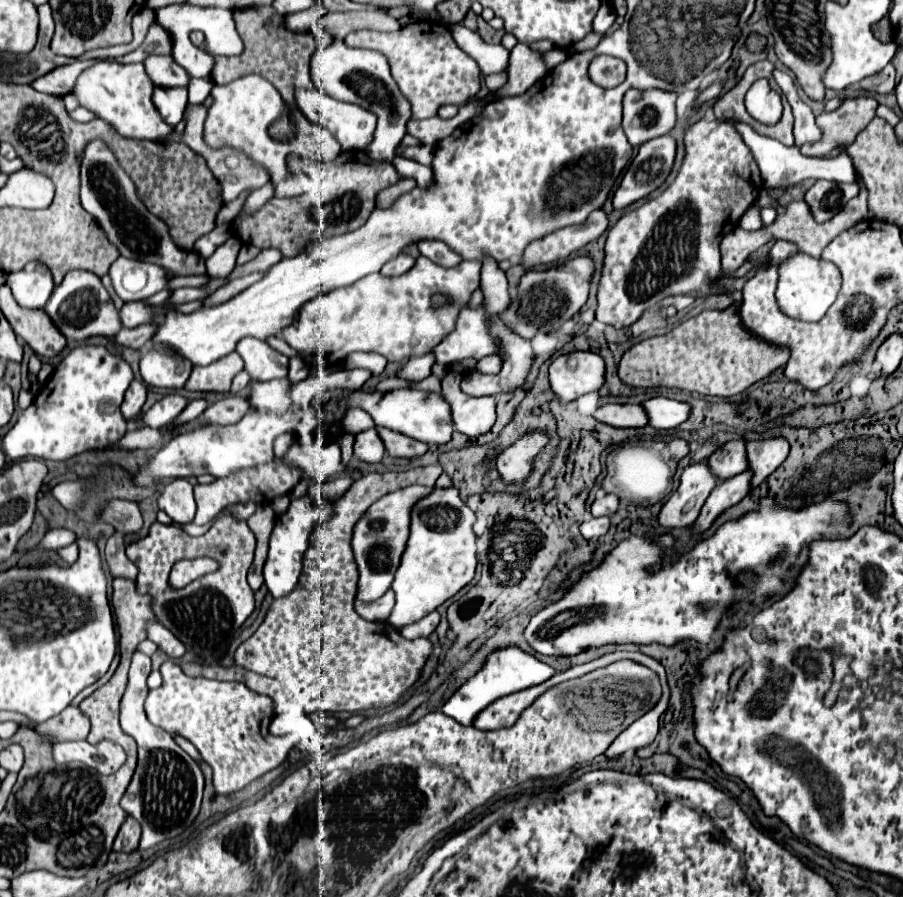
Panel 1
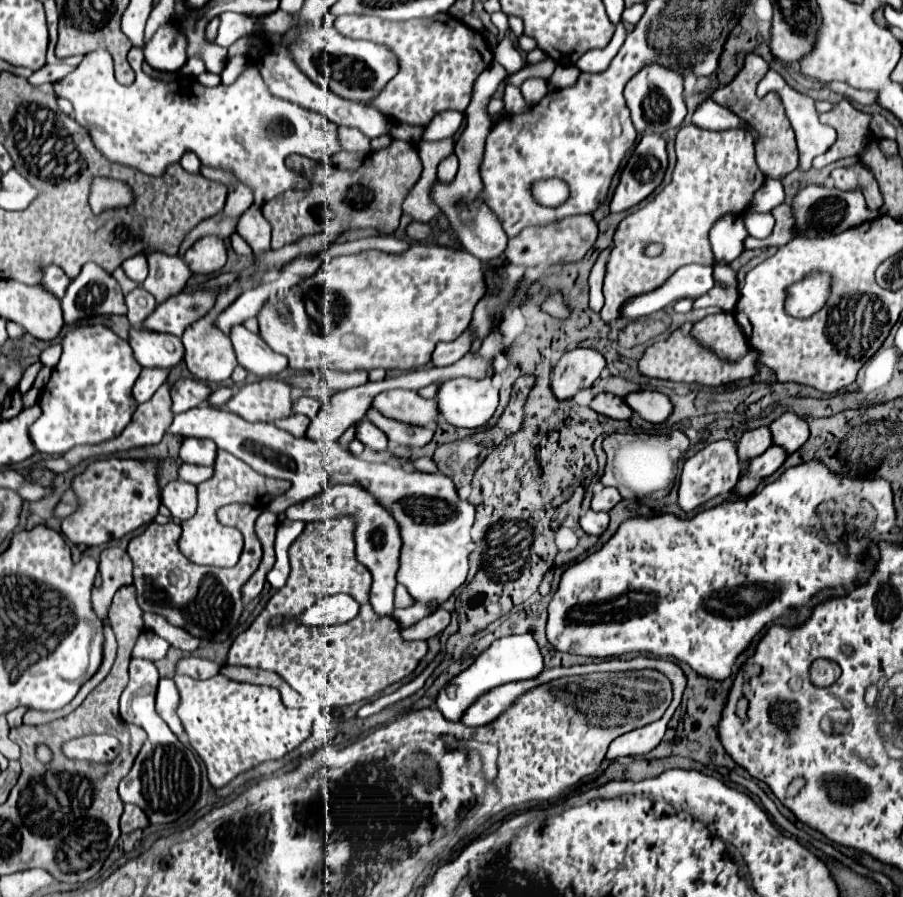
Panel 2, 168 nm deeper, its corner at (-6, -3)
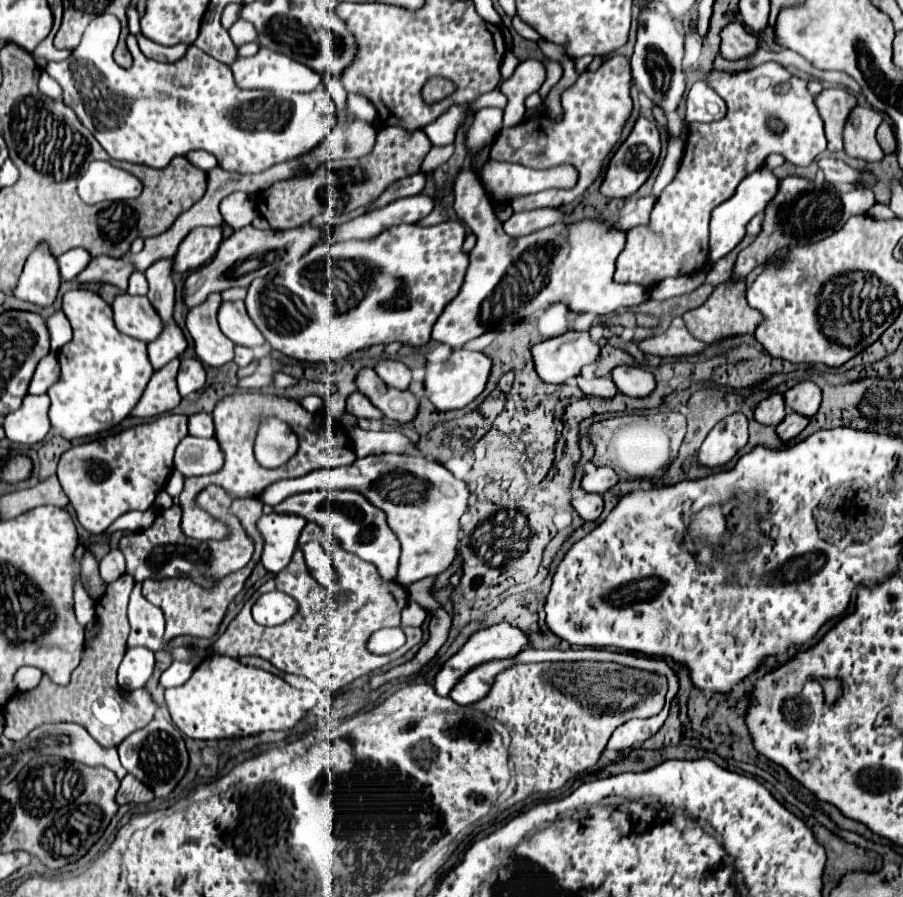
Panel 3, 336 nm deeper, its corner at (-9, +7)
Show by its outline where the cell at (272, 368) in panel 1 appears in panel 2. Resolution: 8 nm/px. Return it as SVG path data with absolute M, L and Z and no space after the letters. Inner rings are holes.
M234 325L230 329L230 341L236 353L238 363L258 375L258 377L272 377L278 375L288 367L286 357L270 351L270 347L264 343L264 339L252 331L248 331L244 325Z

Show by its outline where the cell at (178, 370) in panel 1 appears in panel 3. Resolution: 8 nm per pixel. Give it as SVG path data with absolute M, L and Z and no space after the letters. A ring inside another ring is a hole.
M127 293L113 301L113 319L121 333L143 343L153 343L165 329L165 323L159 313L153 311L147 297L131 297Z

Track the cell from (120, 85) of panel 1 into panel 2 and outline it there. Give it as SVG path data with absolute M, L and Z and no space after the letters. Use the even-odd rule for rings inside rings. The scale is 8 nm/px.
M98 47L96 51L86 53L82 63L72 73L52 83L56 95L72 103L74 107L72 117L94 139L94 147L112 163L120 163L136 171L142 171L146 175L158 177L166 171L168 165L178 163L184 153L192 151L198 155L202 165L230 171L234 177L238 177L246 187L254 191L254 203L264 205L266 201L274 199L286 189L310 187L310 183L304 177L286 169L284 159L288 155L298 153L310 159L326 159L340 151L336 127L316 111L308 111L296 103L270 95L256 67L248 67L232 85L204 87L196 77L186 77L186 83L180 81L166 83L154 79L142 71L142 61L144 61L142 49L134 47L128 53L128 63L136 73L136 81L130 87L126 87L120 85L114 77L112 55L104 47Z

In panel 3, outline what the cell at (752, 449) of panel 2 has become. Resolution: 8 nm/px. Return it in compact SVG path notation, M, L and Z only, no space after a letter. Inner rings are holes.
M771 395L769 399L761 401L755 409L755 421L759 425L773 425L777 427L785 419L785 401L783 395Z

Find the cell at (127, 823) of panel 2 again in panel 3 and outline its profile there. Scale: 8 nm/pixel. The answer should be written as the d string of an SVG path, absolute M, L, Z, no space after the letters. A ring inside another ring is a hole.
M125 775L117 793L117 803L125 805L125 803L149 803L149 801L153 801L153 791L147 789L133 775Z

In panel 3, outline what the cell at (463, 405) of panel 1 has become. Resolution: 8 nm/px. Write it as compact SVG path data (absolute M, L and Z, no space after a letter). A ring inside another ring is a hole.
M465 347L453 349L447 361L443 363L427 363L427 377L425 377L425 391L429 393L431 403L439 411L449 409L463 409L471 401L475 401L487 387L489 375L493 369L493 359L481 351L469 351Z

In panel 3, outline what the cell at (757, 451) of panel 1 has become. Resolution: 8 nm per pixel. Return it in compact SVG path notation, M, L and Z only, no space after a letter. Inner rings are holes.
M803 381L793 389L785 391L785 405L795 413L805 413L805 417L813 417L821 403L821 391L815 383Z

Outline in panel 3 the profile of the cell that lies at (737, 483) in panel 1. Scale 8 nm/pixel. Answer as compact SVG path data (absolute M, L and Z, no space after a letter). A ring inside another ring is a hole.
M789 413L789 415L777 425L777 437L779 437L783 443L787 443L787 441L795 439L795 437L807 427L807 423L809 423L807 417L801 417L801 415L797 415L797 413Z

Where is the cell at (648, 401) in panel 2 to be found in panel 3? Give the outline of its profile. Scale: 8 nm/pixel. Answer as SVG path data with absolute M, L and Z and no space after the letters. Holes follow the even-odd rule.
M621 365L611 371L611 377L617 389L629 397L647 397L655 389L655 377L645 369Z

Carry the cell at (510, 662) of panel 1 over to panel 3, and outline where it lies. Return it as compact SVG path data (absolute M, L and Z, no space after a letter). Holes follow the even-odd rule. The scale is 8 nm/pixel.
M499 623L487 629L481 629L477 633L473 633L469 637L469 641L461 647L459 653L455 653L445 665L443 669L437 673L435 677L435 691L441 697L449 697L449 689L453 689L453 685L457 685L457 681L461 681L461 677L465 673L469 673L469 669L473 669L473 665L483 665L485 661L499 661L499 659L513 659L517 653L521 653L521 649L531 647L529 635L525 631L521 631L519 627L513 627L509 623Z

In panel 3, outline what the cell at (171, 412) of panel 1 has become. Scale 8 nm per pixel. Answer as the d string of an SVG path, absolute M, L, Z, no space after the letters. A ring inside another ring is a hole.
M183 359L177 375L177 387L181 397L189 397L191 393L201 391L205 385L205 369L199 359Z

